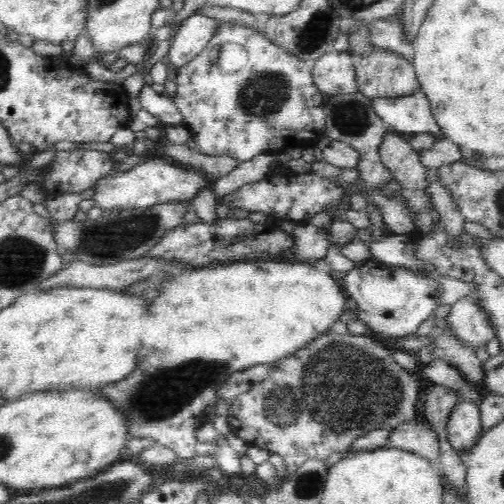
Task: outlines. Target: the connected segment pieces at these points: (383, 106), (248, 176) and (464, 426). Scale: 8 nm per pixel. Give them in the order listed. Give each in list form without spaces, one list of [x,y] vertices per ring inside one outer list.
[[[416,87],[414,92],[394,98],[374,98],[371,102],[375,113],[384,124],[409,137],[415,134],[432,134],[441,138],[441,128],[433,117],[430,101]]]
[[[259,154],[247,161],[237,161],[237,165],[230,172],[213,182],[212,192],[216,195],[217,202],[221,202],[225,194],[244,184],[252,184],[266,178],[273,159],[272,154]]]
[[[462,400],[456,404],[448,420],[447,433],[448,442],[459,455],[470,454],[485,433],[479,405],[468,400]]]

